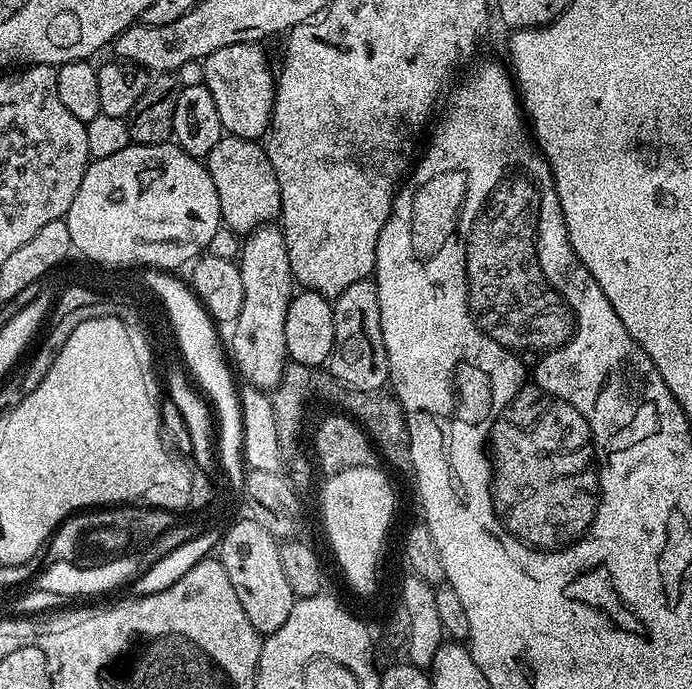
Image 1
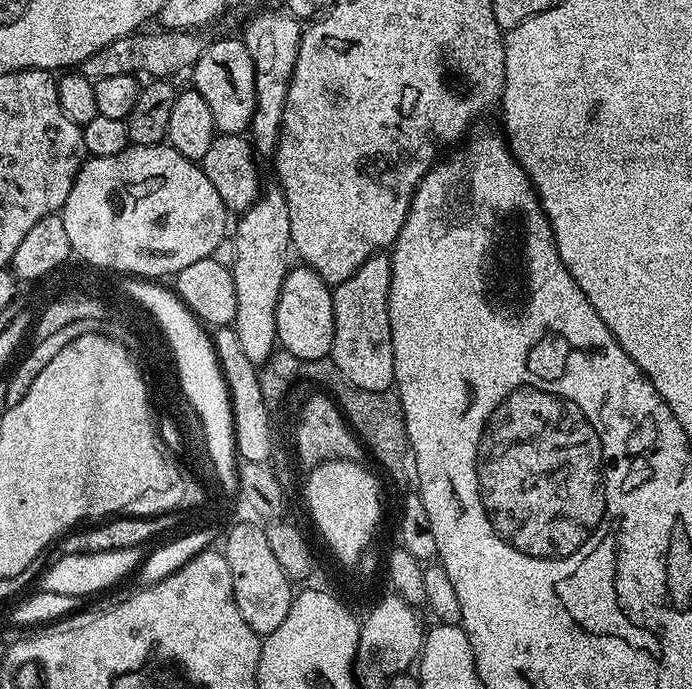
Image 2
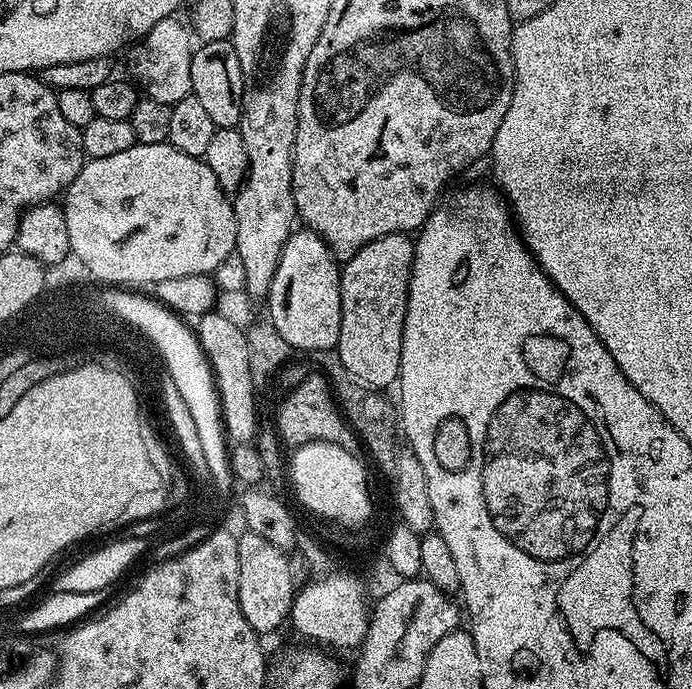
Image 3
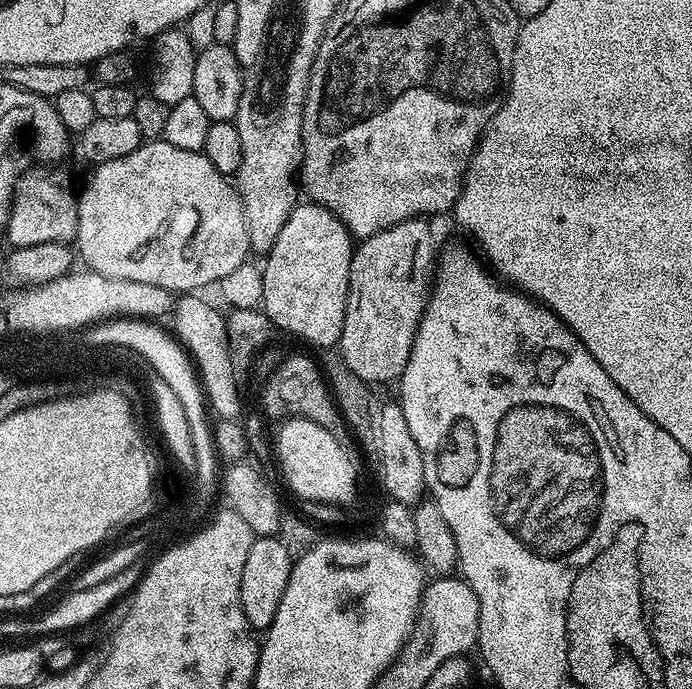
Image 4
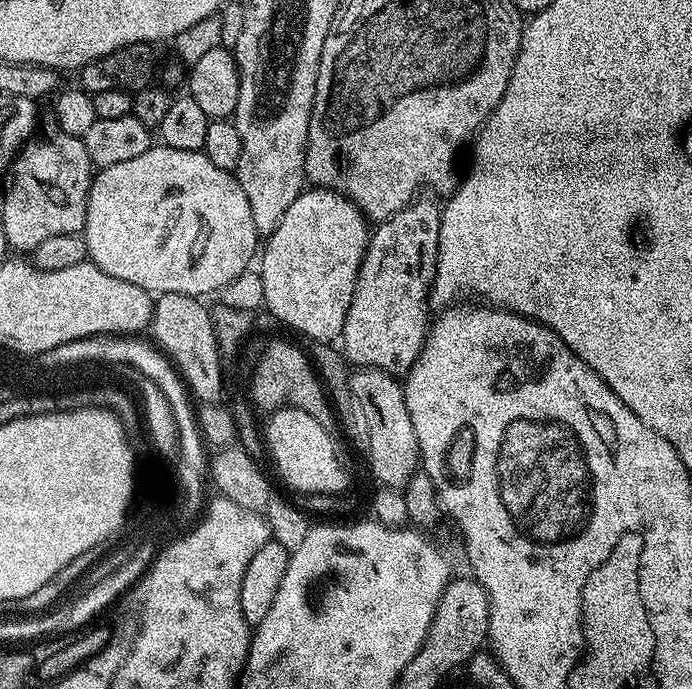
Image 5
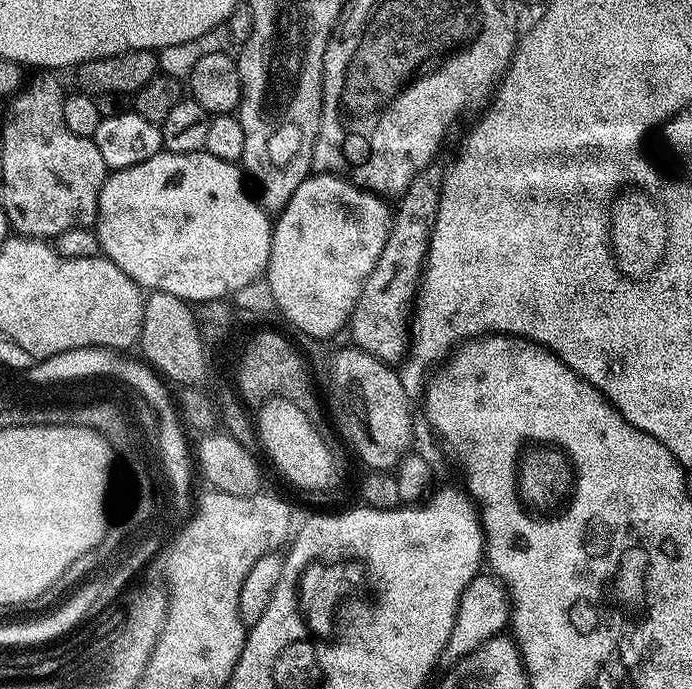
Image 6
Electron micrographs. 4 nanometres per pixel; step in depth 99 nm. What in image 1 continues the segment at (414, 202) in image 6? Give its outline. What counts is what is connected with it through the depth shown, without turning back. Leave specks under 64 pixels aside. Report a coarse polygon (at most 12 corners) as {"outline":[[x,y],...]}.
{"outline":[[375,279],[335,297],[327,370],[349,389],[389,383]]}

